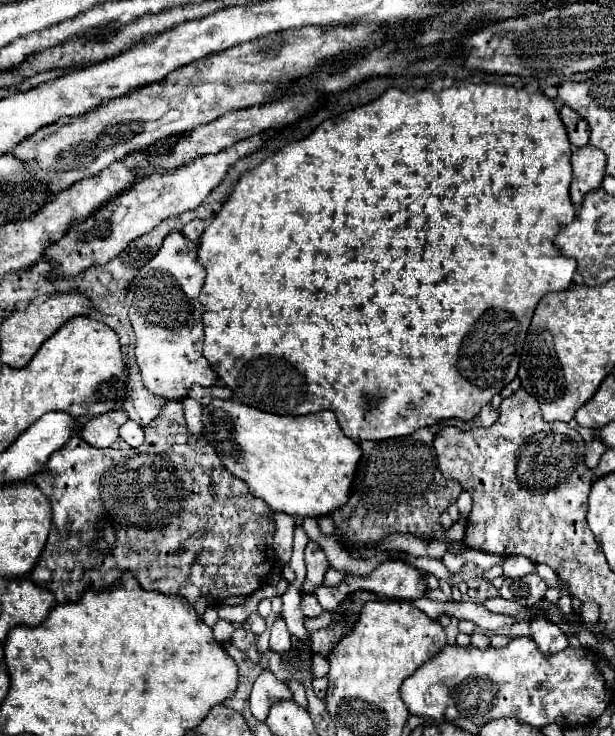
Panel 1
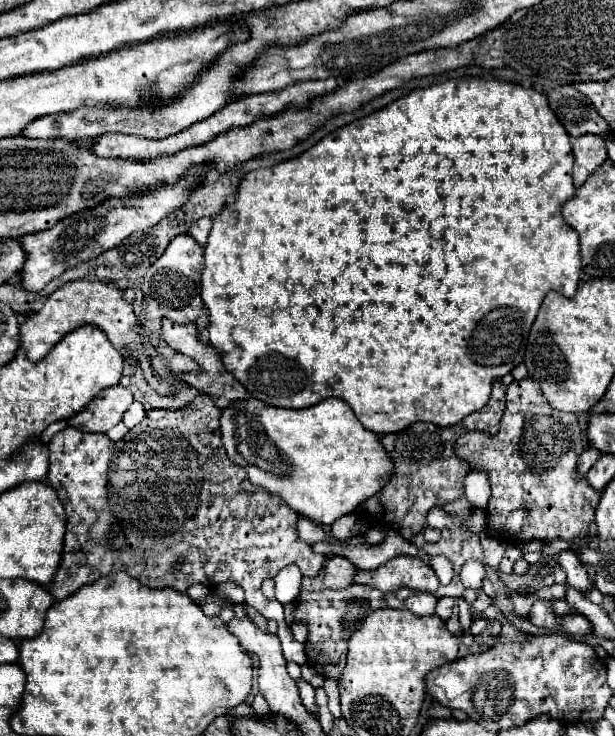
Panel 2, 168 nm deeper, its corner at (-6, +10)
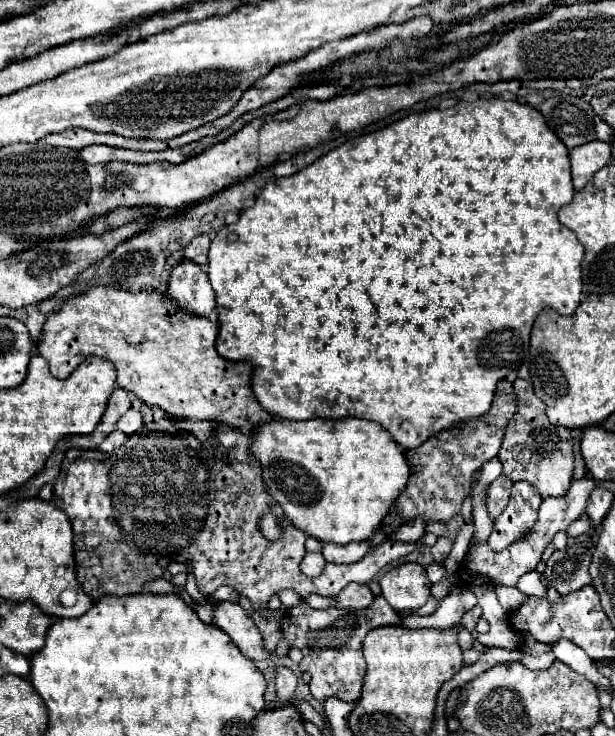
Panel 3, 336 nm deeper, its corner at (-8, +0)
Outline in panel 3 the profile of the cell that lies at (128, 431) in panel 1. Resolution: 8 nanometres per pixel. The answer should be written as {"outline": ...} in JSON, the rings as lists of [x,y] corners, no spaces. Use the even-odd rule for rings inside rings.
{"outline":[[[132,408],[118,420],[118,428],[120,428],[126,436],[138,432],[140,426],[142,426],[142,414],[140,414],[138,410],[132,410]]]}

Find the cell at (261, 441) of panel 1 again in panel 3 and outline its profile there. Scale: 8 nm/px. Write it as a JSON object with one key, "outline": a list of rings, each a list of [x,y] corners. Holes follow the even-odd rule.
{"outline":[[[360,418],[346,420],[280,420],[262,424],[254,430],[252,452],[260,460],[262,478],[268,492],[282,506],[284,514],[292,524],[296,524],[306,536],[320,542],[348,544],[354,540],[370,540],[384,518],[390,514],[396,498],[404,490],[410,478],[410,466],[404,458],[404,450],[394,442],[394,438],[382,430],[380,424]]]}

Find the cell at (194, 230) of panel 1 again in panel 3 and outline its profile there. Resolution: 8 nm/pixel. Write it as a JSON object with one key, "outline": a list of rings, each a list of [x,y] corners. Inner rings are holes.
{"outline":[[[202,234],[202,236],[196,236],[188,246],[186,246],[186,260],[190,262],[196,262],[200,264],[202,268],[208,264],[208,246],[210,246],[210,236],[208,234]]]}

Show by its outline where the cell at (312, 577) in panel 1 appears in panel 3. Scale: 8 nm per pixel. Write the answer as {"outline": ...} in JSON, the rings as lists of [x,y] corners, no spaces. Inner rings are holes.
{"outline":[[[348,584],[336,598],[322,598],[318,594],[310,594],[304,602],[308,602],[308,606],[316,608],[316,606],[336,606],[336,608],[346,608],[346,610],[364,610],[372,604],[372,592],[368,586],[364,584]]]}

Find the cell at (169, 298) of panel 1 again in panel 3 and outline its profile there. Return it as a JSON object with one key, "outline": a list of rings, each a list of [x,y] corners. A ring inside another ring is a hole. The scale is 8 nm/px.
{"outline":[[[182,260],[170,274],[168,296],[184,310],[198,316],[212,316],[216,310],[216,294],[206,272],[188,260]]]}

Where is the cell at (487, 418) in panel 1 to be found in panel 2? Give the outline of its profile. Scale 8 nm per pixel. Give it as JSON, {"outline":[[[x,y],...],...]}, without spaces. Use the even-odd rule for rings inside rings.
{"outline":[[[496,380],[492,386],[492,396],[486,404],[486,408],[480,408],[478,412],[466,416],[464,422],[456,426],[436,426],[430,422],[416,422],[410,428],[394,434],[384,434],[380,438],[386,454],[390,456],[394,464],[394,472],[388,480],[388,484],[374,494],[368,502],[360,504],[360,510],[372,516],[372,510],[376,510],[376,520],[382,518],[382,522],[390,524],[390,528],[398,528],[398,532],[406,538],[412,540],[418,532],[424,530],[426,526],[426,514],[432,506],[444,506],[446,502],[458,500],[464,494],[464,478],[470,472],[470,466],[454,456],[452,448],[458,440],[460,434],[468,430],[482,430],[482,432],[498,432],[498,424],[504,412],[504,396],[506,396],[506,386]]]}

